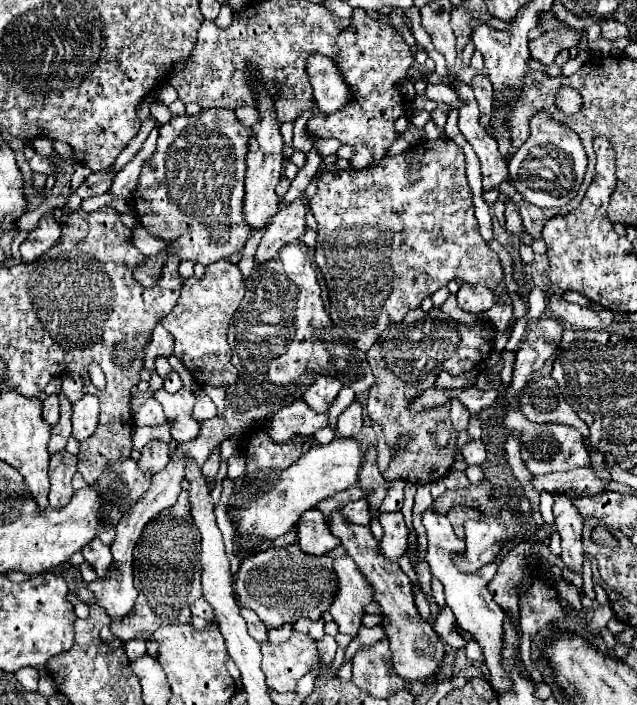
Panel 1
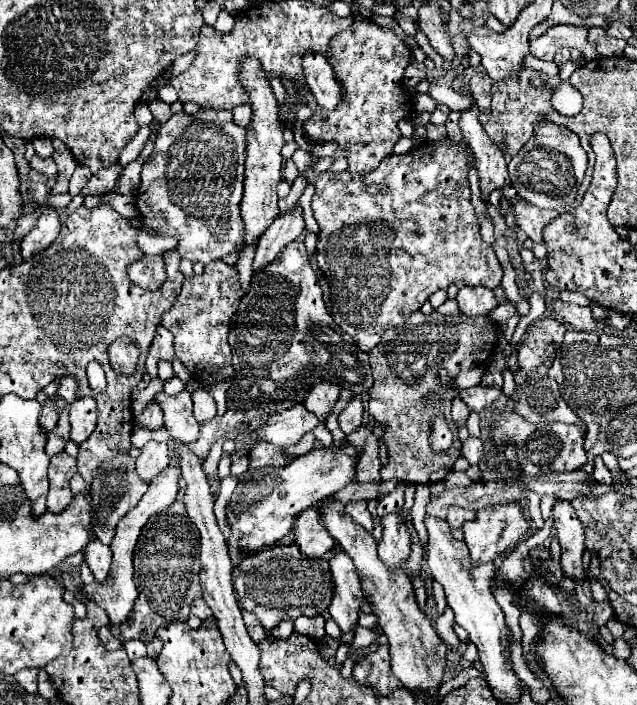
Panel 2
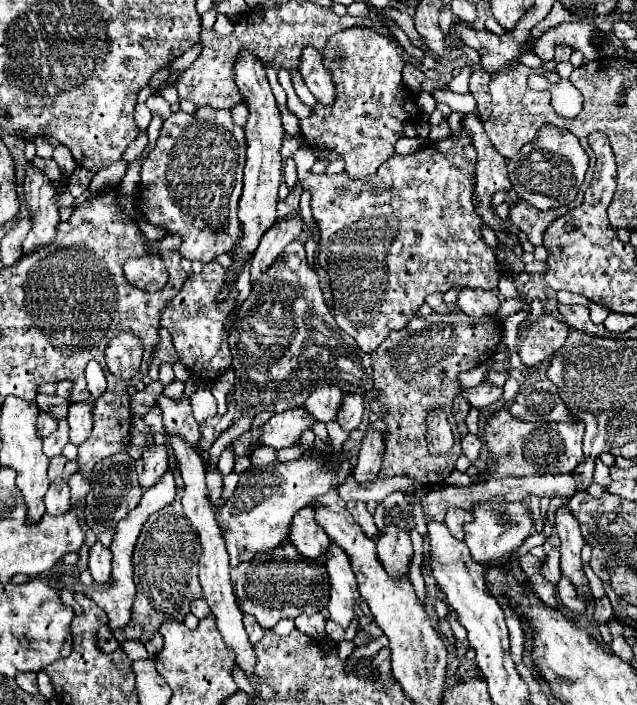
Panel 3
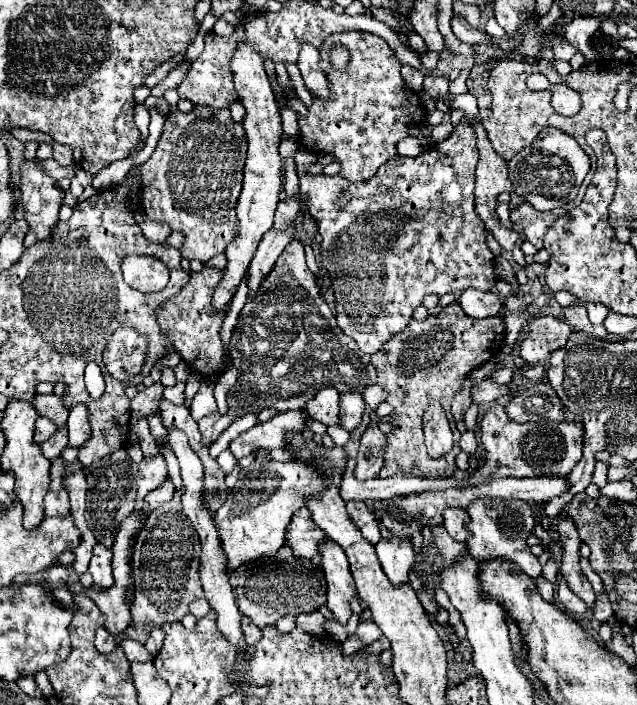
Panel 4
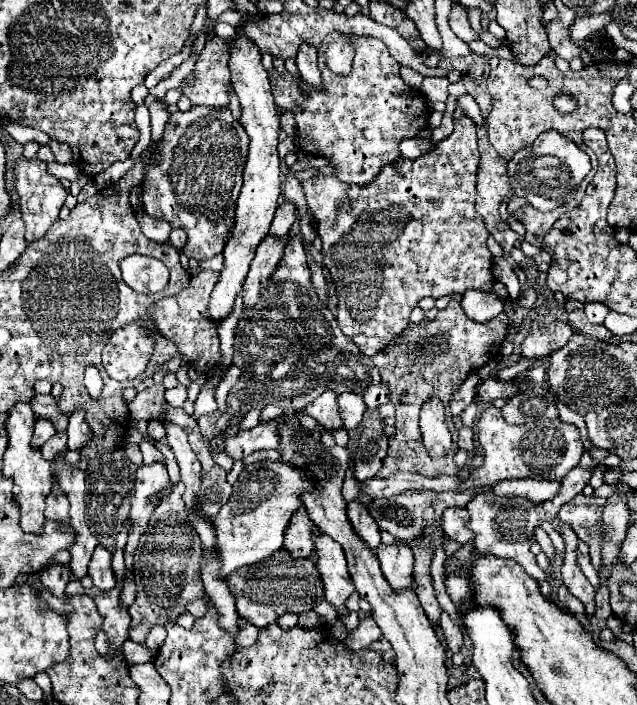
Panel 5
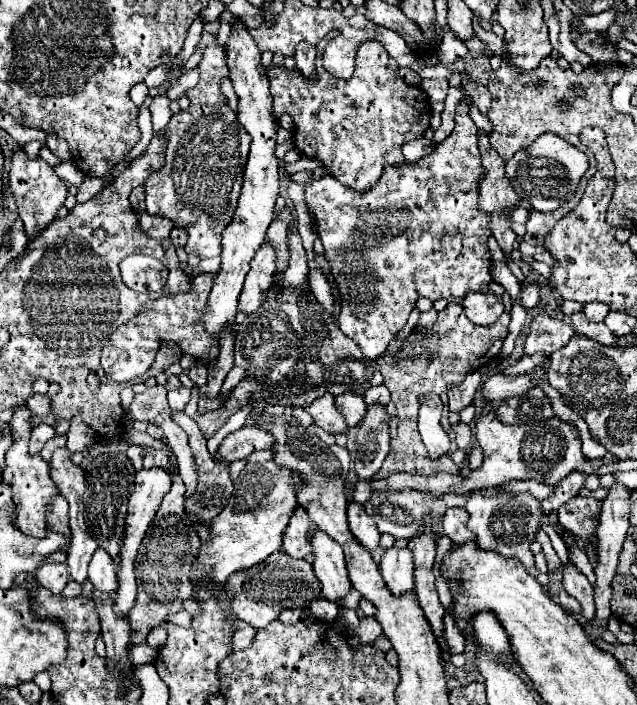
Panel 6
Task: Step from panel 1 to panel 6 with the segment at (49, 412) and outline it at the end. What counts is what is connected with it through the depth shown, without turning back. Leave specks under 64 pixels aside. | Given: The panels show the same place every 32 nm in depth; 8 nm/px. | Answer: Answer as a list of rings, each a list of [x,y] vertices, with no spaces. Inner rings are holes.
[[[40,424],[40,426],[36,426],[34,430],[32,430],[32,436],[30,436],[30,442],[28,442],[28,450],[32,452],[32,454],[38,454],[42,448],[44,448],[44,444],[50,440],[50,438],[54,438],[54,428],[52,426],[48,426],[48,424]]]

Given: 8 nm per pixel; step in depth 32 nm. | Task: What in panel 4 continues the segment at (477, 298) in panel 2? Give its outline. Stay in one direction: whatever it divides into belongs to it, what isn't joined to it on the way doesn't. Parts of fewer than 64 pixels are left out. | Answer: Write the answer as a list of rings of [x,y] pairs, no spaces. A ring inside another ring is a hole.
[[[468,288],[464,294],[460,294],[460,306],[466,316],[476,320],[496,316],[502,310],[502,302],[494,292],[480,292],[474,288]]]

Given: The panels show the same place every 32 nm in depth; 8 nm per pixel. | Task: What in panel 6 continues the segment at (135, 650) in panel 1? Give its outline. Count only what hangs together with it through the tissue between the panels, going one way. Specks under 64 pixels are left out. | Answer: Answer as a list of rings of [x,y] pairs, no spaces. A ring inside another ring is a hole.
[[[142,644],[142,646],[132,646],[130,648],[130,658],[132,658],[132,662],[136,664],[136,666],[140,666],[140,664],[148,664],[148,662],[154,662],[156,660],[156,650],[154,648],[150,648],[148,644]]]

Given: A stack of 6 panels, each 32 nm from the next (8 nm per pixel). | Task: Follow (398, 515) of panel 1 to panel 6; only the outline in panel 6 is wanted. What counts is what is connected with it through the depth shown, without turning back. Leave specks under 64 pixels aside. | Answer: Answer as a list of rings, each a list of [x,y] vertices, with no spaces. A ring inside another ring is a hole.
[[[386,548],[382,562],[380,562],[382,578],[388,586],[388,590],[394,596],[404,594],[416,594],[414,588],[414,562],[412,552],[408,548]]]

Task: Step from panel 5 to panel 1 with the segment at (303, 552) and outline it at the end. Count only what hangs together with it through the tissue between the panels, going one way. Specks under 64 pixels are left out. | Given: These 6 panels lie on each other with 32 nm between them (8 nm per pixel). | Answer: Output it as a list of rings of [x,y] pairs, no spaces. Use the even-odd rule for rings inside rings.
[[[310,508],[308,512],[304,512],[300,516],[300,520],[296,524],[296,536],[298,536],[300,550],[306,554],[312,554],[312,556],[324,556],[340,544],[328,532],[326,516],[316,508]]]

